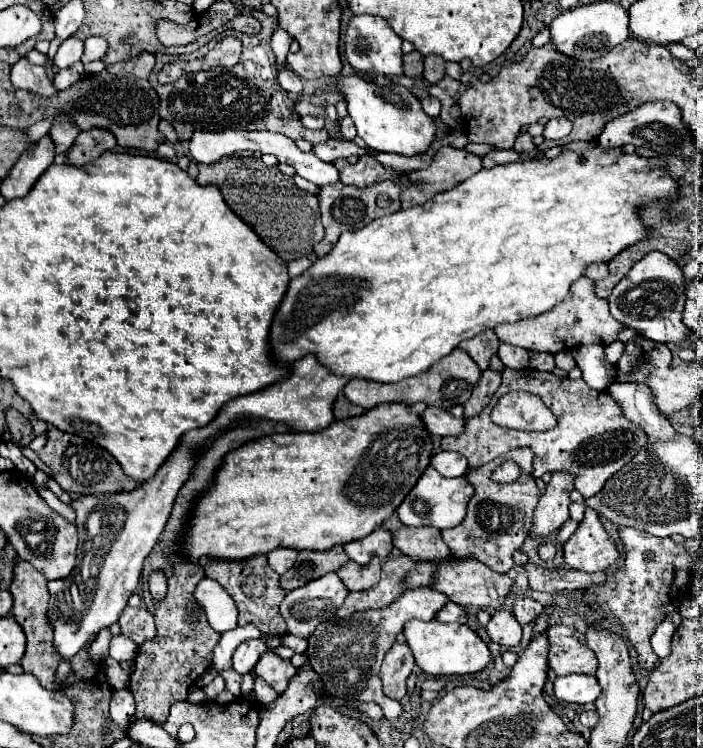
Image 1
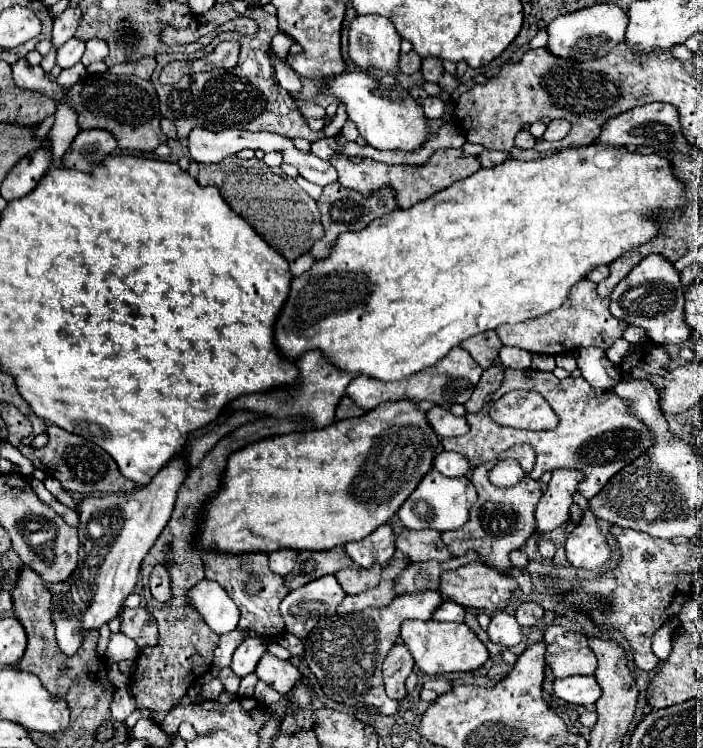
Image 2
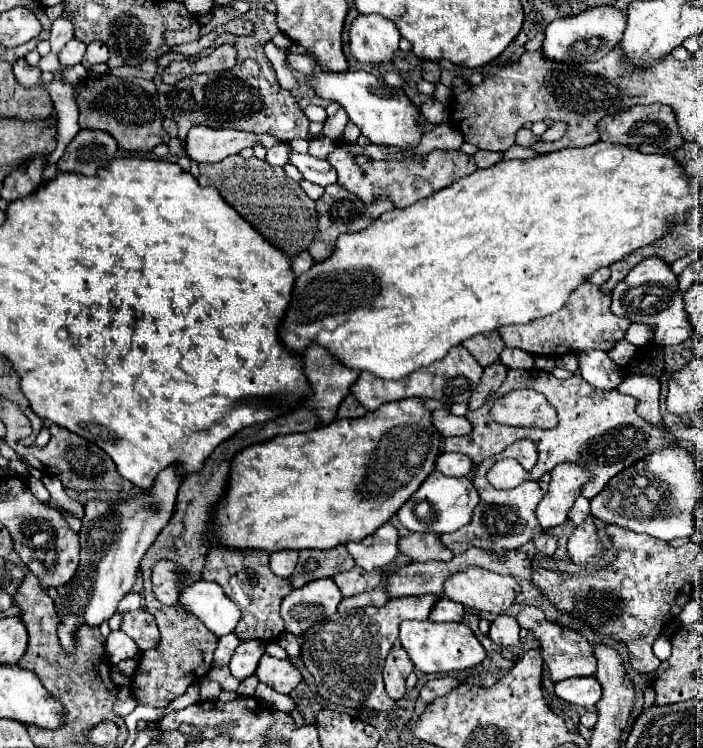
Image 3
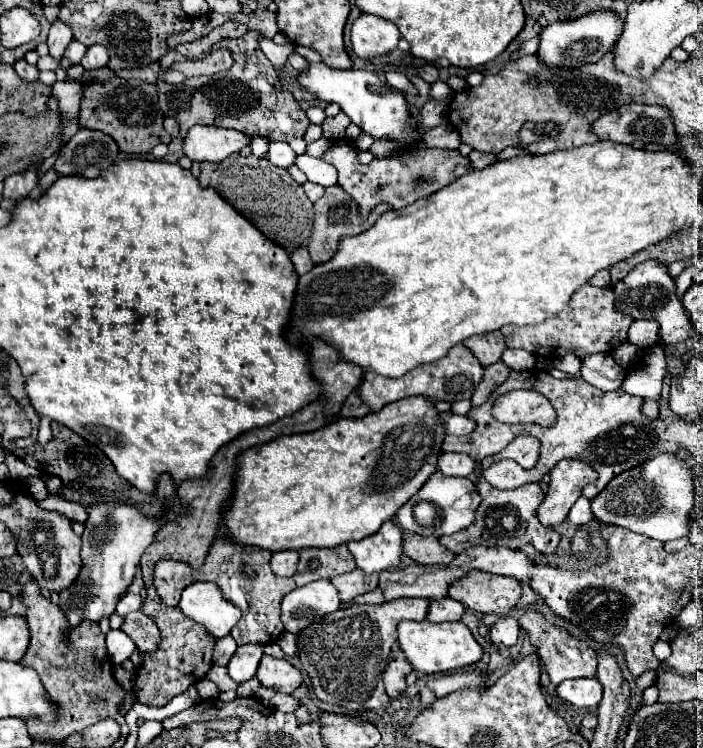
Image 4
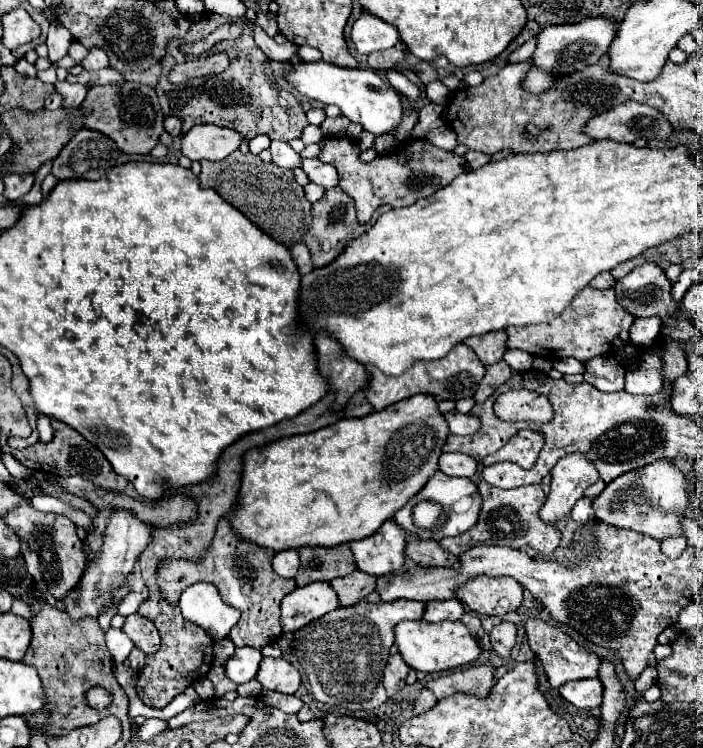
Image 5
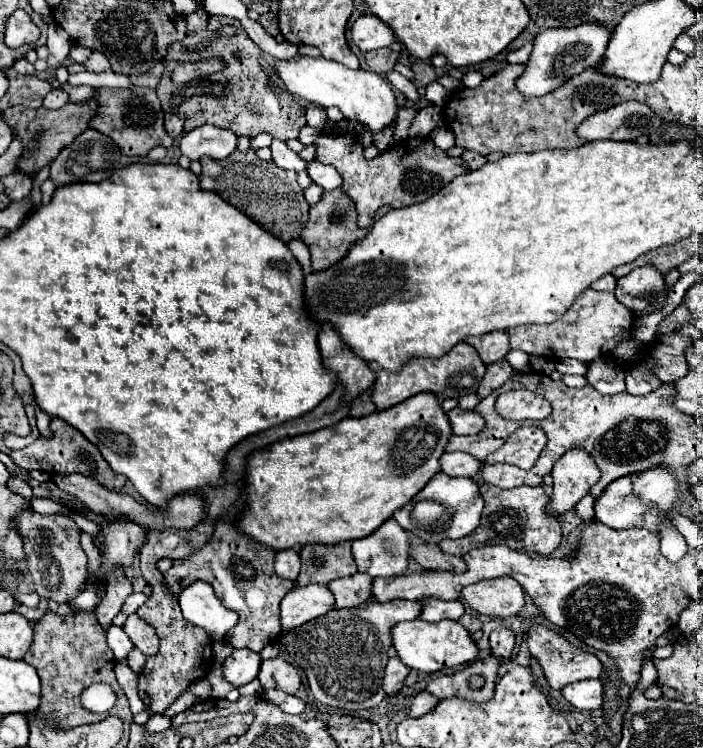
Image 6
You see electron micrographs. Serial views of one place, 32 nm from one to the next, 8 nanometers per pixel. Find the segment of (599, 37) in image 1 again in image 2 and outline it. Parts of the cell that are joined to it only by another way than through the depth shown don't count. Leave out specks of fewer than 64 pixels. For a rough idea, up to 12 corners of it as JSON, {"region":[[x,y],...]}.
{"region":[[616,4],[558,16],[546,48],[566,60],[596,60],[624,40]]}

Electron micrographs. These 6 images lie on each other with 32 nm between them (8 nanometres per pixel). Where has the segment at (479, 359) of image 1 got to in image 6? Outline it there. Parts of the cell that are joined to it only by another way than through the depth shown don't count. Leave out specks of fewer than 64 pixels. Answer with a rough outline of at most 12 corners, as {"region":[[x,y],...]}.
{"region":[[506,330],[472,336],[466,342],[478,350],[484,364],[510,352]]}

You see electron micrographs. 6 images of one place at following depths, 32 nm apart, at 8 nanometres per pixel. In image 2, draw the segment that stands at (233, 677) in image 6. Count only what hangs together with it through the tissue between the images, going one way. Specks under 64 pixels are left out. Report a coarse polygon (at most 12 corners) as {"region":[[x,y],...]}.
{"region":[[246,638],[232,656],[232,672],[252,674],[266,644]]}

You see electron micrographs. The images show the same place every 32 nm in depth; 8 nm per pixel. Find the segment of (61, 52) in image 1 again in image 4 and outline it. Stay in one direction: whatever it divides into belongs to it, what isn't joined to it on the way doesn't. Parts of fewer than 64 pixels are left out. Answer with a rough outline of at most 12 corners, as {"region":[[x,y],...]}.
{"region":[[72,40],[64,58],[80,64],[86,54],[86,46]]}

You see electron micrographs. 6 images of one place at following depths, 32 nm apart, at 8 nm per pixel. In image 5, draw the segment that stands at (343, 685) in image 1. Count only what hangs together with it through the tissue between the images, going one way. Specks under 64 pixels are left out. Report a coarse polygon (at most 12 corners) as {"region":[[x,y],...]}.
{"region":[[424,602],[336,608],[296,630],[314,698],[384,704],[400,620]]}

